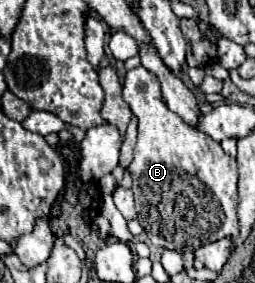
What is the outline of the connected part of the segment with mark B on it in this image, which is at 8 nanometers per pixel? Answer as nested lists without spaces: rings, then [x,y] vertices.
[[[136,67],[126,73],[124,79],[124,101],[130,105],[132,113],[138,117],[138,141],[134,145],[134,159],[128,165],[128,173],[134,179],[132,191],[136,199],[138,221],[144,227],[148,239],[154,245],[164,249],[172,249],[178,253],[196,251],[202,245],[214,243],[224,237],[238,237],[238,165],[236,159],[226,155],[218,141],[198,131],[196,127],[182,121],[176,113],[172,113],[162,97],[160,83],[156,75],[148,73],[144,67]]]

